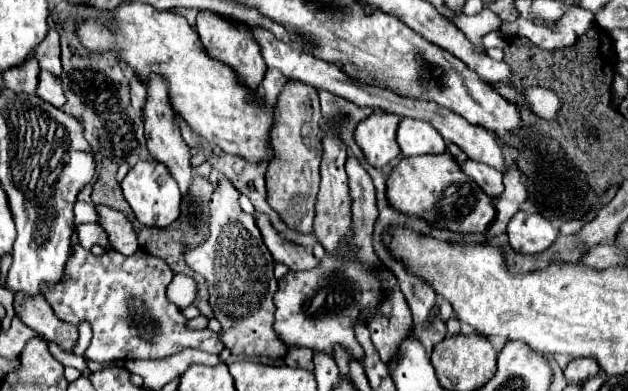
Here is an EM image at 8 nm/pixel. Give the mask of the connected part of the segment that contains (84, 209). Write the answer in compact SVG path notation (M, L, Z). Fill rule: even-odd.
M76 202L76 206L74 206L74 216L76 216L76 220L74 220L74 225L82 224L82 222L98 222L98 214L96 210L94 210L94 204L86 204L86 202Z

